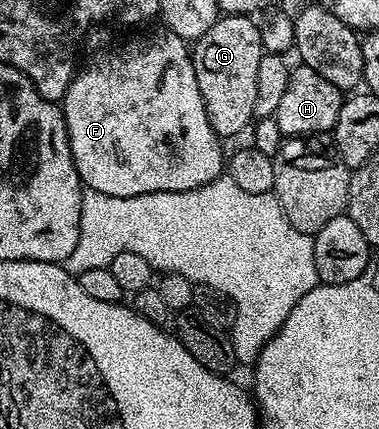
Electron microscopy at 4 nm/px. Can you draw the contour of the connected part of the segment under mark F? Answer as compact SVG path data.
M160 28L157 34L144 34L141 38L128 38L117 46L100 46L88 58L88 63L77 69L76 76L68 85L68 91L64 94L62 103L64 123L68 129L70 148L74 156L76 171L81 183L87 189L94 192L102 192L106 196L118 196L129 198L130 196L142 196L154 192L186 192L199 186L205 186L215 178L221 177L226 166L226 150L222 145L220 135L210 128L210 120L206 116L206 108L202 104L202 92L198 92L198 76L194 76L194 64L192 63L192 50L185 39L179 38L175 32L167 28Z

